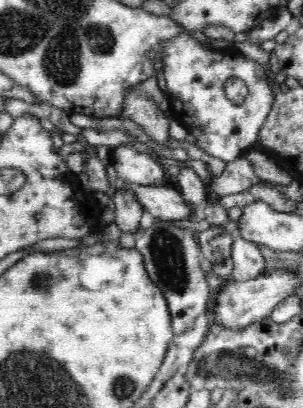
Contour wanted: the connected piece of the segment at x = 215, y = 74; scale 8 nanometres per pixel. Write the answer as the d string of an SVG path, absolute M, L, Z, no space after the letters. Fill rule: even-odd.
M185 34L163 41L157 51L161 55L162 72L167 85L165 96L169 99L178 121L193 135L196 142L199 142L198 147L209 156L227 163L251 150L274 103L273 91L263 67L255 60L243 55L234 44L227 49L205 49L198 40ZM232 78L242 79L247 85L248 94L241 105L233 104L225 94L225 84Z

